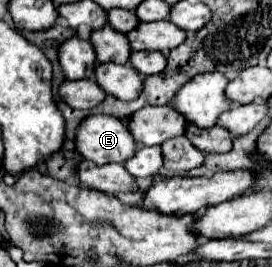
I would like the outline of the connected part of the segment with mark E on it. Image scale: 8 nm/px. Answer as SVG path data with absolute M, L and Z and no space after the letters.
M109 115L87 117L77 129L75 145L77 151L95 165L125 163L137 149L129 127L121 119Z

